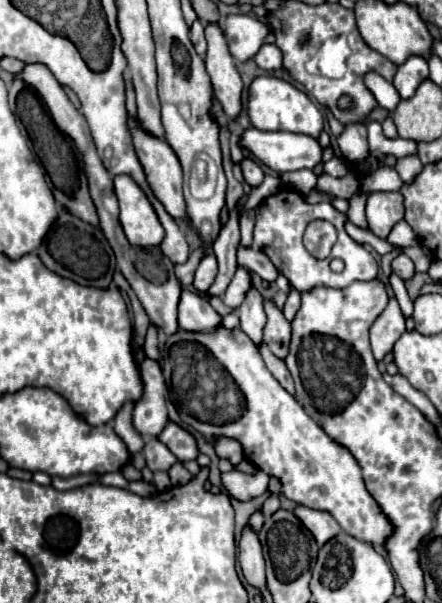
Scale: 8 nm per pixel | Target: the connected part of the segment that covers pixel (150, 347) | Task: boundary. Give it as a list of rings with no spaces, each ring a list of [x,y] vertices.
[[[151,324],[149,330],[147,330],[147,340],[145,340],[143,350],[145,350],[145,354],[149,358],[155,358],[155,360],[159,358],[159,350],[157,350],[157,326],[155,324]]]

